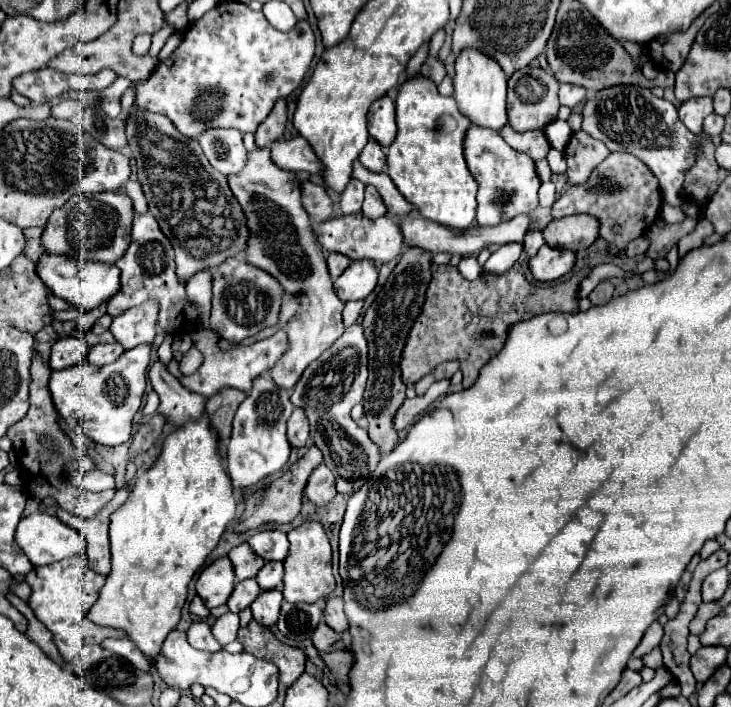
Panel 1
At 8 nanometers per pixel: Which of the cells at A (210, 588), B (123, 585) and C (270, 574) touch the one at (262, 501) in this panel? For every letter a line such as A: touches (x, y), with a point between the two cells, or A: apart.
A: apart
B: touches (233, 521)
C: apart

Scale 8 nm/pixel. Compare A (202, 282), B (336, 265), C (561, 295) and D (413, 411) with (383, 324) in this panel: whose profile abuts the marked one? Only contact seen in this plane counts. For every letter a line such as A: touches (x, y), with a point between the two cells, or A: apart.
A: apart
B: apart
C: touches (411, 327)
D: touches (395, 415)

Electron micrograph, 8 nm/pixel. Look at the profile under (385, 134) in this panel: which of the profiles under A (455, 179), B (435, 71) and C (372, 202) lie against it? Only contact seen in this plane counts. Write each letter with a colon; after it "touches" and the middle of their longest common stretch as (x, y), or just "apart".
A: touches (396, 124)
B: apart
C: apart

